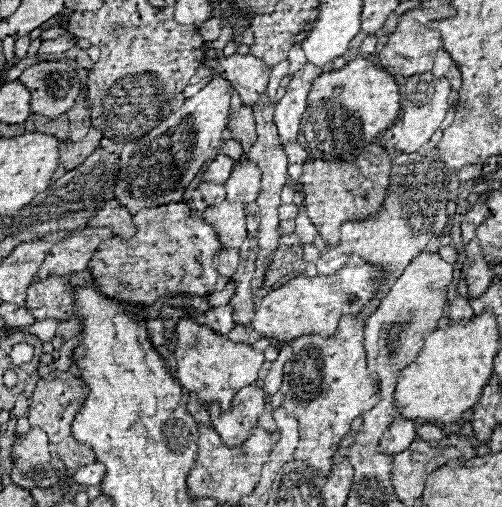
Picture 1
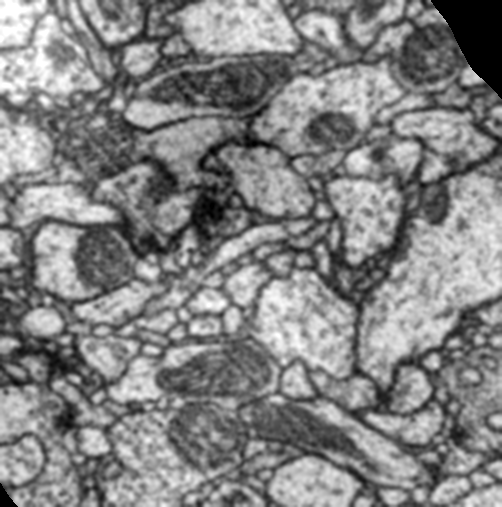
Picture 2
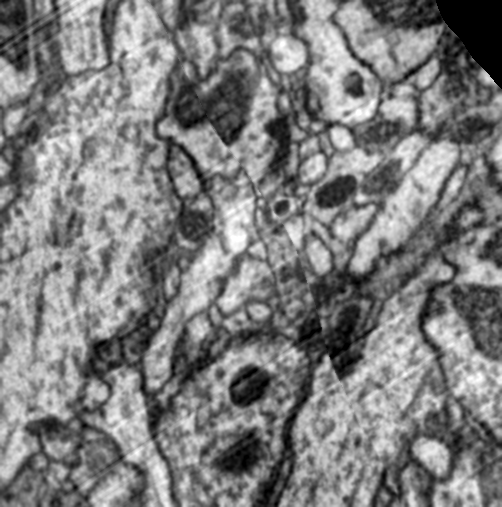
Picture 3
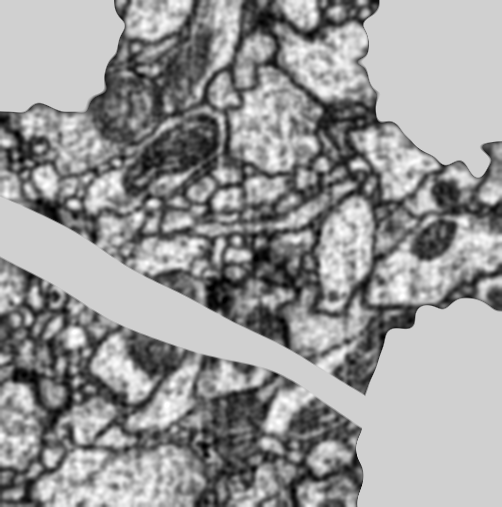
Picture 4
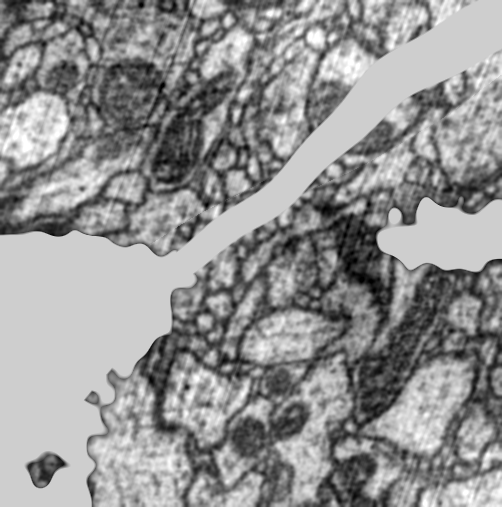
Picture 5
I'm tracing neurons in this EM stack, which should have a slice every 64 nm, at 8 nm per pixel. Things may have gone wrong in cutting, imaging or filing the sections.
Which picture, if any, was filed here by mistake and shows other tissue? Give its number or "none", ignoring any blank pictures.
3

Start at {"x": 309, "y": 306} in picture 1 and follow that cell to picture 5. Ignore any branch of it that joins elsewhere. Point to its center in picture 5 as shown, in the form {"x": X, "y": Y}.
{"x": 293, "y": 335}

